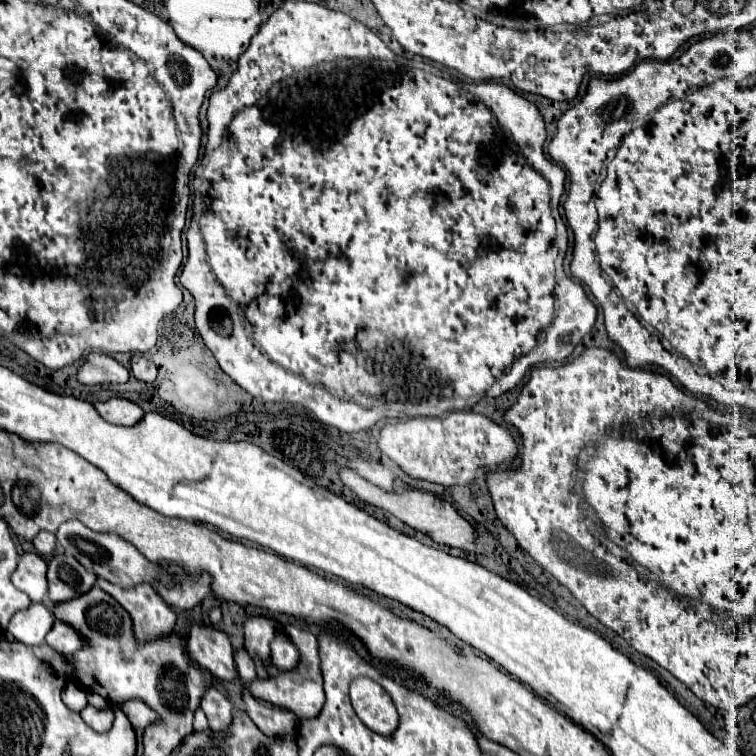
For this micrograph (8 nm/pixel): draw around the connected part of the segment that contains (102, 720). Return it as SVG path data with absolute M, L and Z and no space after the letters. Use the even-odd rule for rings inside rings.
M88 705L82 713L82 719L98 733L104 733L104 731L110 731L112 729L112 723L114 723L114 711L110 707L106 709L96 709L92 705Z

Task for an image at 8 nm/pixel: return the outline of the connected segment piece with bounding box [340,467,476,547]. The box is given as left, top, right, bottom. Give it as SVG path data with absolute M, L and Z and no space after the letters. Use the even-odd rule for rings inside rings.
M348 467L340 469L340 479L342 479L342 483L348 489L352 489L358 495L360 501L376 505L376 507L392 513L394 517L398 517L400 521L404 521L412 529L416 529L416 531L426 533L428 537L432 537L436 543L446 543L450 547L464 547L464 545L472 543L474 537L476 537L474 527L452 507L452 503L436 497L434 493L426 493L426 491L420 491L420 489L406 489L402 493L384 491L384 489L372 485L370 481L366 481L364 477L360 477L356 471L348 469Z

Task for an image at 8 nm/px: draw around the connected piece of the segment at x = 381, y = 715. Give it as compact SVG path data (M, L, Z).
M354 679L350 685L350 699L360 721L372 731L390 735L398 726L398 713L390 695L372 679Z

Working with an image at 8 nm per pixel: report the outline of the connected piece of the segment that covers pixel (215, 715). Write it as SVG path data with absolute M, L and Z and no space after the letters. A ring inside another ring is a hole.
M208 687L204 691L200 707L202 707L202 711L208 717L208 723L210 723L212 731L228 729L228 723L232 721L232 709L234 707L216 687Z

